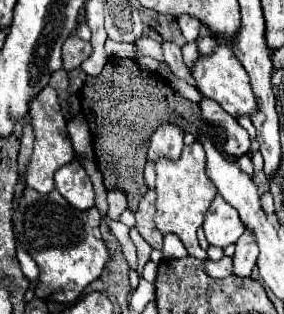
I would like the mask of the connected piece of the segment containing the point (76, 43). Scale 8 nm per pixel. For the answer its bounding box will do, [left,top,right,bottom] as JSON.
[61,36,91,72]

